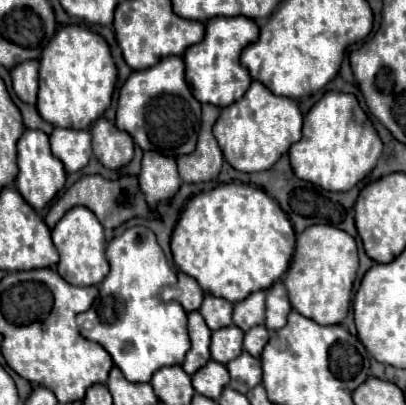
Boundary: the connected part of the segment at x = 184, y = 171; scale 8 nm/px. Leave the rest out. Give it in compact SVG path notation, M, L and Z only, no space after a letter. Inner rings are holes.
M203 105L203 117L201 117L201 131L199 141L193 153L187 157L177 159L179 175L185 183L199 183L209 181L217 177L223 165L223 153L211 133L211 127L219 115L219 107L215 105Z

